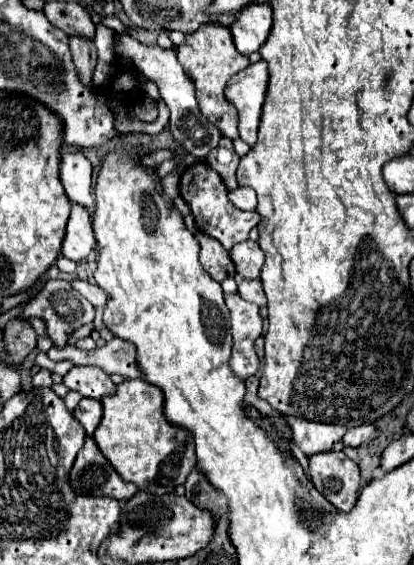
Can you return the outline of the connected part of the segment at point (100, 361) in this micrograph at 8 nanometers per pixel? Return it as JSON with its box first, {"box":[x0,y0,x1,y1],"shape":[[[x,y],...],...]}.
{"box":[46,337,142,379],"shape":[[[114,337],[104,347],[96,347],[92,351],[78,349],[74,345],[68,345],[66,349],[50,349],[46,353],[52,361],[64,361],[72,359],[74,365],[96,365],[104,369],[108,375],[118,373],[124,379],[138,379],[142,377],[142,371],[136,361],[136,345],[132,345],[126,339]]]}

